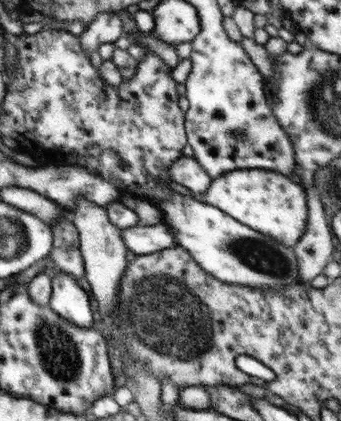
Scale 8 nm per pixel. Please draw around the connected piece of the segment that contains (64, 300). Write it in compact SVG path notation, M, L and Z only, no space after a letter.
M59 271L51 277L52 292L49 308L68 320L70 324L90 328L94 316L90 306L89 293L71 275Z

